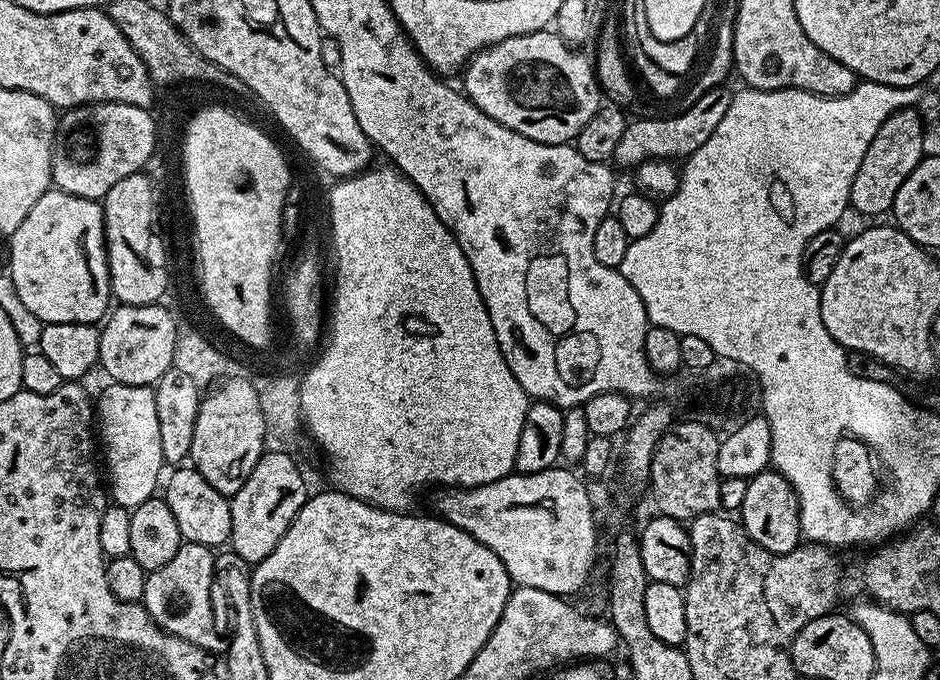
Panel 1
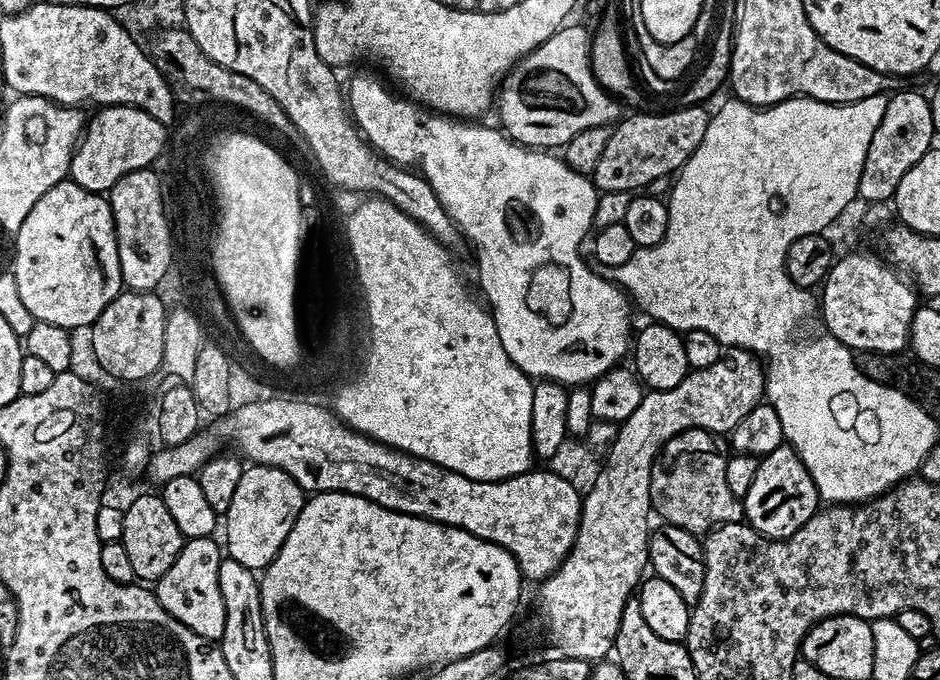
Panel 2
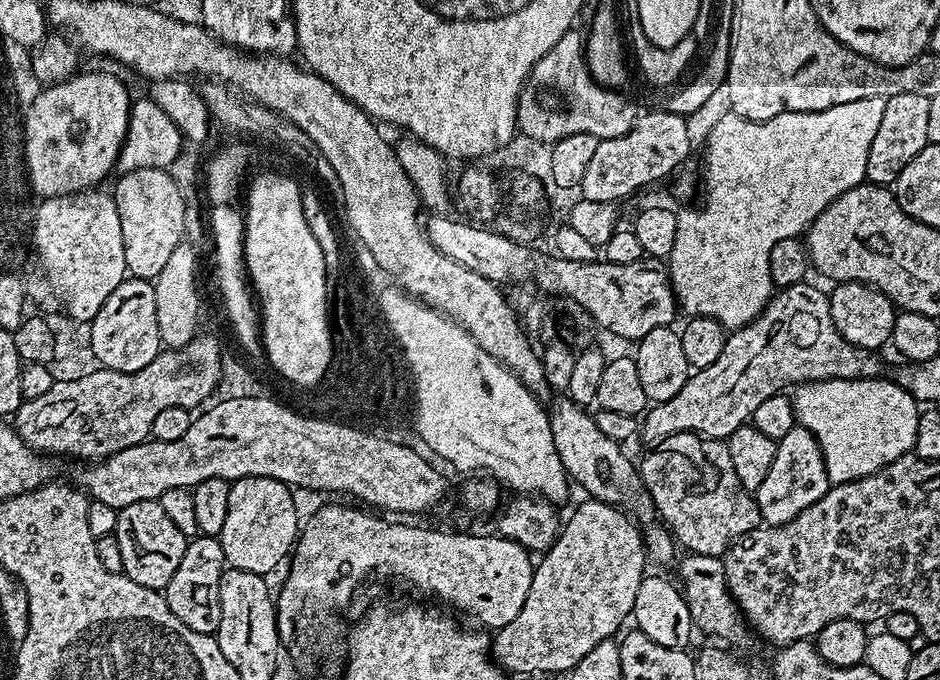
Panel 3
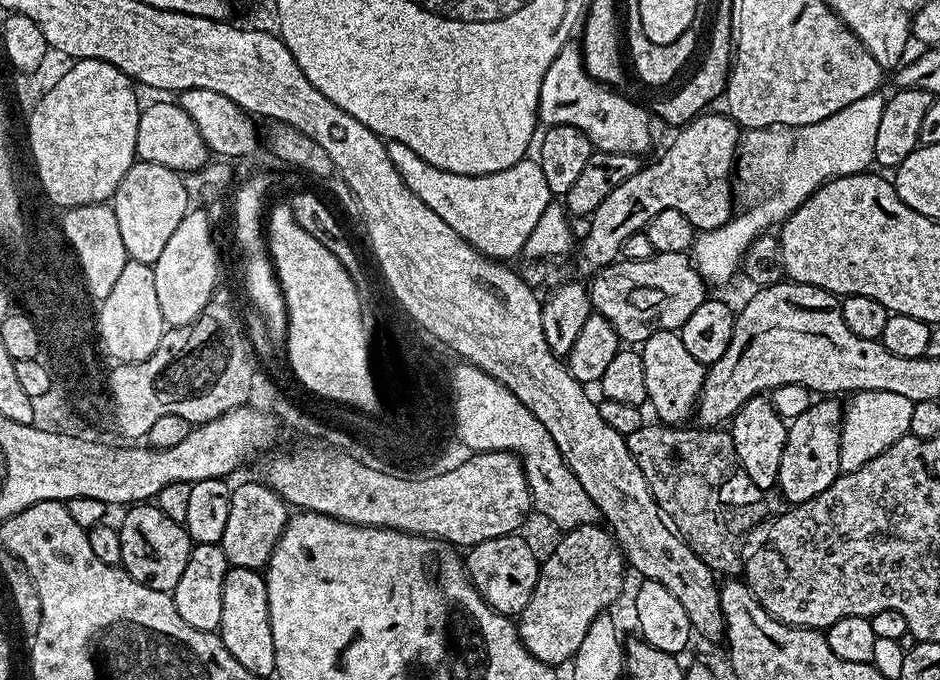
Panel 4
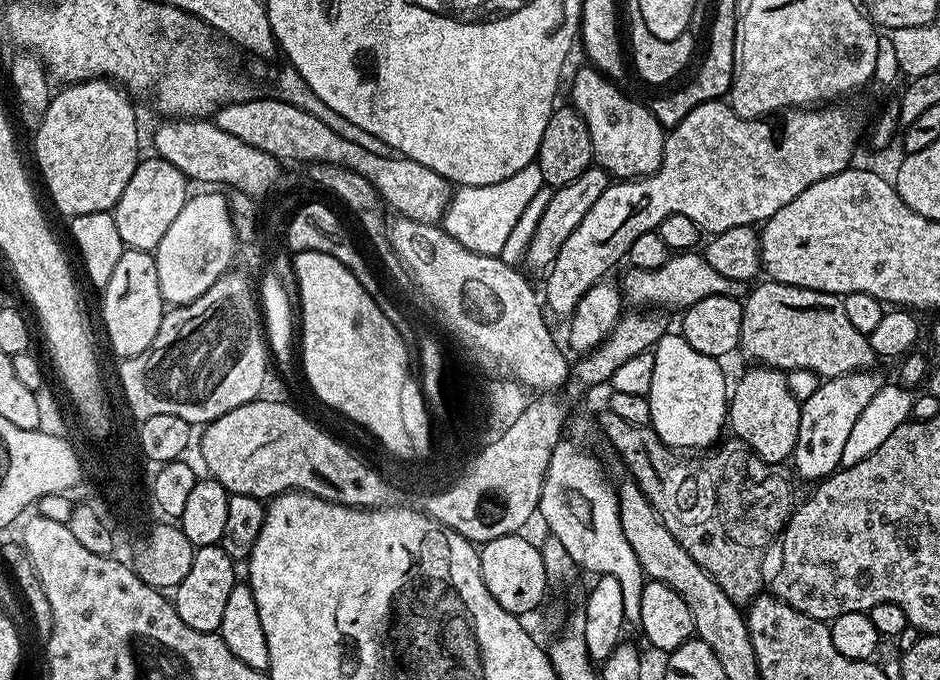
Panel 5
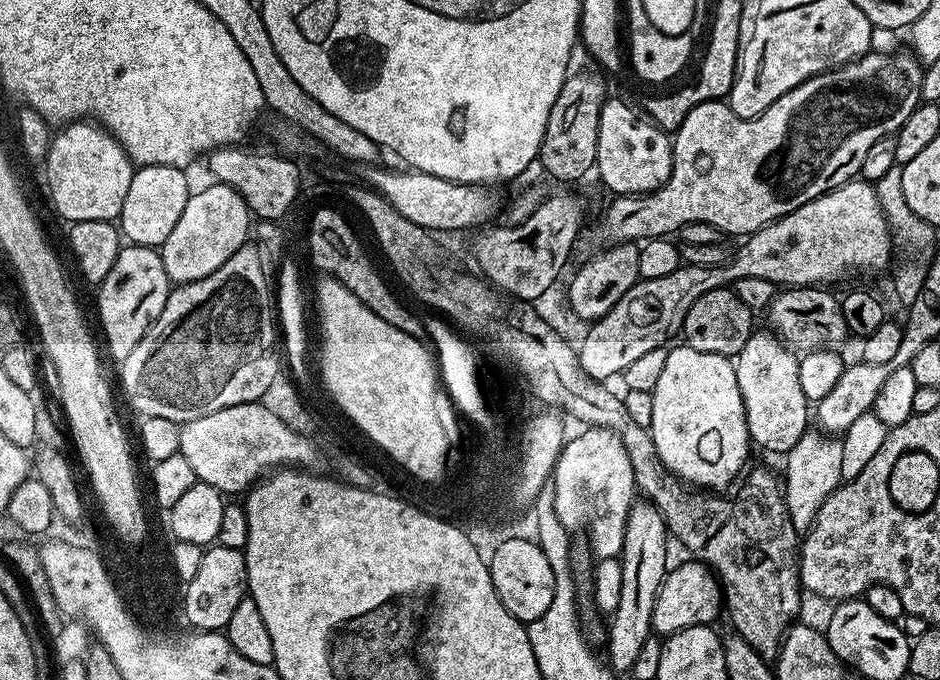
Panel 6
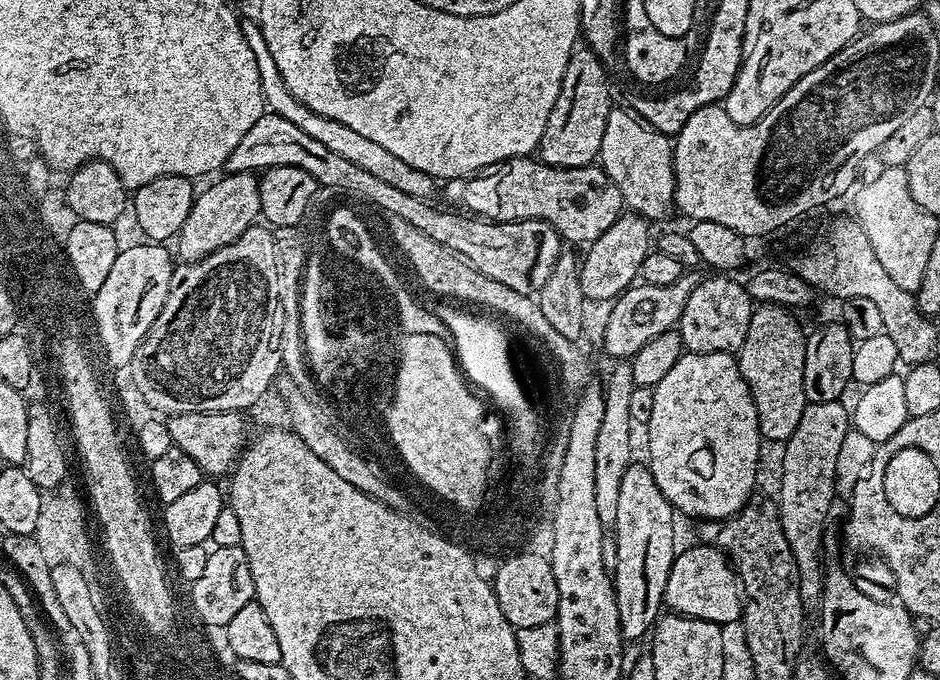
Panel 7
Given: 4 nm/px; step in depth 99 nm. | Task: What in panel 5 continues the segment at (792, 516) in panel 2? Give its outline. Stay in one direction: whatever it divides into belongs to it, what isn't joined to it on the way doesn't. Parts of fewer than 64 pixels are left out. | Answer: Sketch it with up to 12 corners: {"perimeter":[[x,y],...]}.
{"perimeter":[[876,370],[821,379],[800,405],[790,457],[802,479],[841,467]]}

